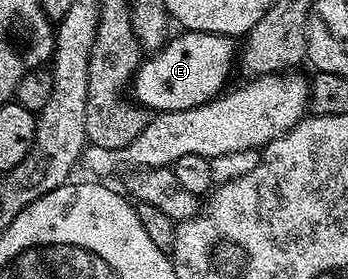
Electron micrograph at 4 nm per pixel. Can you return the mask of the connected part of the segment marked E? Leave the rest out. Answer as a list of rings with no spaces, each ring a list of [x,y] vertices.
[[[188,30],[179,32],[174,38],[175,35],[164,42],[163,49],[154,51],[148,62],[147,59],[140,61],[139,69],[135,71],[134,101],[151,112],[188,110],[218,98],[228,85],[226,82],[231,69],[237,66],[237,42],[234,37]]]

